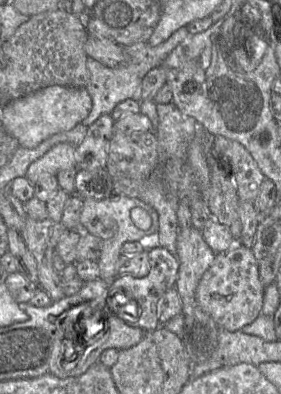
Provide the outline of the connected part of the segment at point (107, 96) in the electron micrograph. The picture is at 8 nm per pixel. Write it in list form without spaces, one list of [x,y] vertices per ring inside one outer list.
[[[187,27],[175,31],[165,42],[158,46],[151,46],[148,42],[138,42],[124,47],[127,53],[126,60],[115,68],[109,68],[87,57],[86,67],[89,81],[86,89],[92,98],[92,109],[81,122],[86,127],[91,126],[100,116],[111,114],[113,109],[126,99],[140,100],[141,83],[145,75],[152,69],[160,67],[169,54],[189,35]]]

